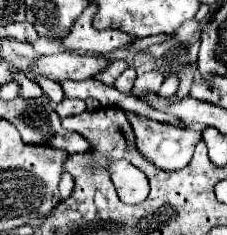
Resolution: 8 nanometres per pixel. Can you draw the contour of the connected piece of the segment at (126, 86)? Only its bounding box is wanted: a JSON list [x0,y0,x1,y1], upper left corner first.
[114,68,136,93]

